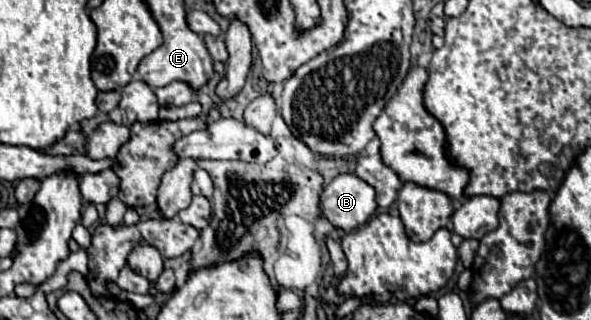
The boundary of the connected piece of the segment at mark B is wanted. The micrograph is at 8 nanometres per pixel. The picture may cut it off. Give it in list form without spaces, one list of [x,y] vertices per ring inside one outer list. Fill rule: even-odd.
[[[339,174],[321,194],[323,216],[339,230],[353,230],[365,224],[377,210],[375,190],[355,174]]]

